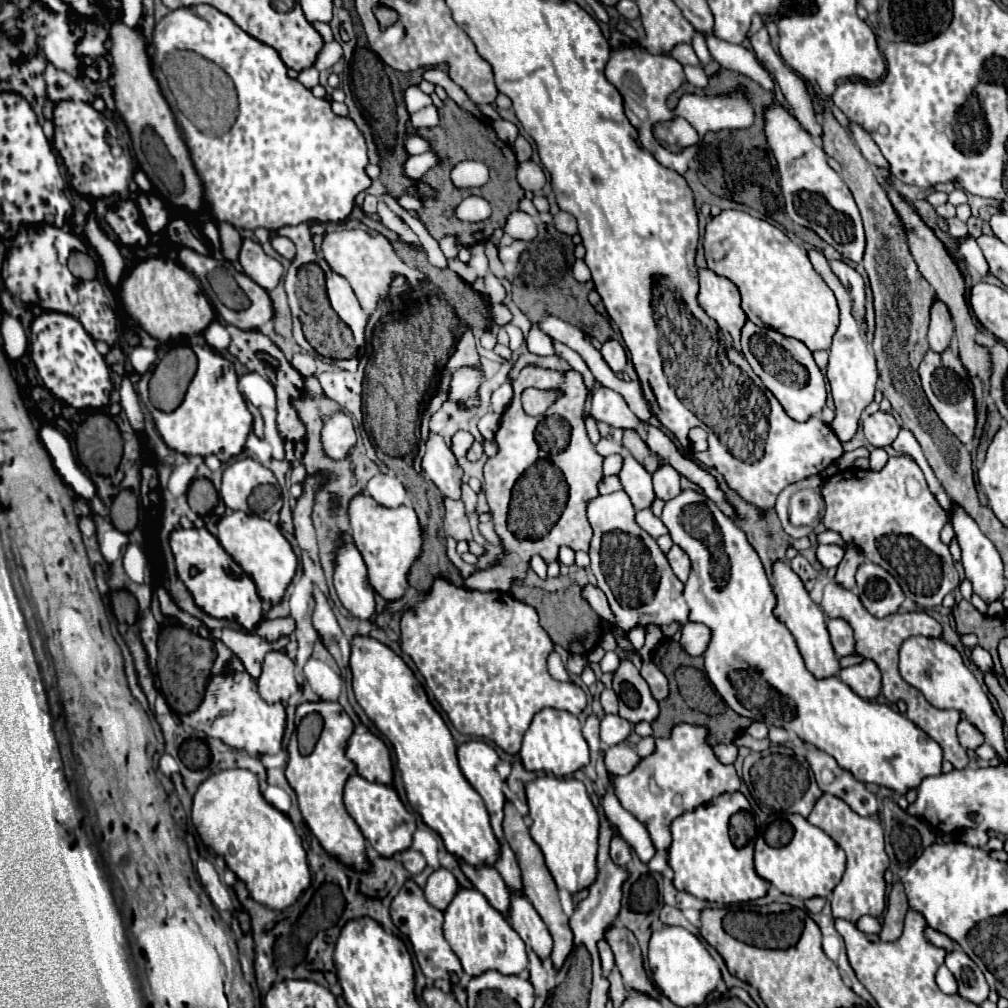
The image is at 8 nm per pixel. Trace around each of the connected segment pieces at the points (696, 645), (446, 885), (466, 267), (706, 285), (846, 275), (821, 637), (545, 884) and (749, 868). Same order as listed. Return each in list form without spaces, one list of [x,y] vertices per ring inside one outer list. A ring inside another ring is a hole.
[[[688,622],[682,628],[682,638],[680,638],[680,646],[686,654],[690,656],[702,656],[702,652],[706,650],[706,642],[710,638],[710,630],[702,624],[694,624]]]
[[[438,868],[436,872],[432,872],[424,888],[426,900],[438,910],[446,910],[456,892],[458,892],[458,882],[446,868]]]
[[[480,242],[472,248],[472,260],[470,262],[460,262],[458,258],[448,258],[448,268],[454,270],[468,284],[472,284],[476,278],[484,278],[488,272],[488,260],[484,254],[484,244]]]
[[[708,268],[698,270],[698,304],[702,310],[718,322],[718,326],[734,338],[734,346],[738,346],[738,334],[742,328],[742,322],[746,322],[746,314],[740,308],[740,294],[738,288],[724,276],[718,276],[716,272]]]
[[[834,260],[834,262],[830,262],[830,268],[832,268],[832,272],[840,278],[840,282],[842,282],[842,286],[850,292],[850,296],[852,296],[852,300],[854,300],[854,314],[856,316],[862,316],[864,314],[864,280],[862,280],[862,276],[850,266],[850,264],[846,264],[846,262],[840,262],[840,260]]]
[[[776,560],[772,564],[772,578],[774,578],[772,580],[772,590],[774,590],[774,596],[776,596],[774,614],[792,632],[792,636],[796,638],[798,650],[800,650],[808,670],[814,672],[814,676],[818,676],[818,678],[834,676],[840,666],[838,666],[838,660],[834,656],[834,650],[832,650],[830,638],[828,638],[828,630],[826,630],[822,608],[812,602],[812,598],[808,596],[808,590],[804,588],[804,582],[790,568],[790,564],[786,564],[784,560]]]
[[[506,802],[504,804],[504,822],[502,822],[502,830],[504,830],[504,840],[508,842],[508,846],[512,848],[512,852],[516,854],[516,860],[518,860],[518,866],[520,866],[520,872],[522,872],[522,880],[524,880],[524,894],[526,898],[530,900],[530,904],[536,908],[536,912],[540,914],[540,918],[544,920],[544,924],[548,926],[552,938],[554,938],[554,950],[552,950],[552,962],[556,968],[560,968],[566,960],[566,956],[570,954],[570,946],[572,944],[572,934],[570,934],[570,926],[568,926],[568,916],[562,912],[560,908],[560,900],[558,900],[558,890],[556,890],[556,884],[544,864],[544,856],[542,856],[542,850],[540,846],[532,840],[530,832],[528,832],[528,826],[522,818],[522,814],[516,810],[516,806],[512,802]]]
[[[739,791],[714,798],[714,804],[698,806],[692,812],[678,816],[672,826],[672,844],[668,848],[668,866],[674,870],[674,886],[700,900],[716,902],[720,906],[750,902],[766,896],[770,884],[760,878],[752,862],[752,844],[736,848],[728,836],[728,820],[741,810],[751,811],[746,797]]]

